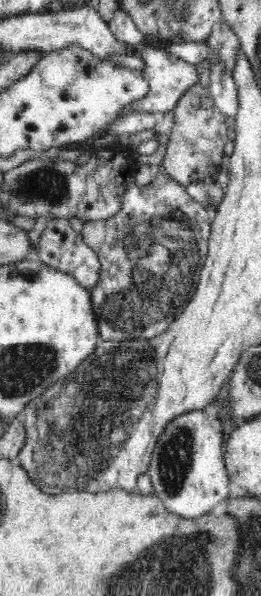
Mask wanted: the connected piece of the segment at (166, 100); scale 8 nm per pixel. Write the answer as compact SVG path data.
M140 46L140 58L144 61L144 69L142 74L146 76L146 80L150 83L150 94L139 103L135 103L130 108L130 114L134 112L155 113L157 116L164 112L173 111L178 105L178 101L185 95L193 85L198 84L198 65L194 62L188 62L184 58L178 57L172 52L164 49Z

